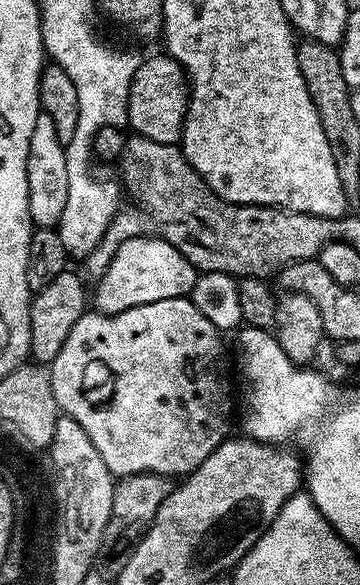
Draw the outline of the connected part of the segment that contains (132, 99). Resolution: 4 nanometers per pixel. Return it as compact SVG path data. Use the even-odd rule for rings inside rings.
M160 51L157 57L145 56L130 83L127 128L137 137L154 139L154 143L177 144L184 135L189 92L190 82L184 69L167 52Z

